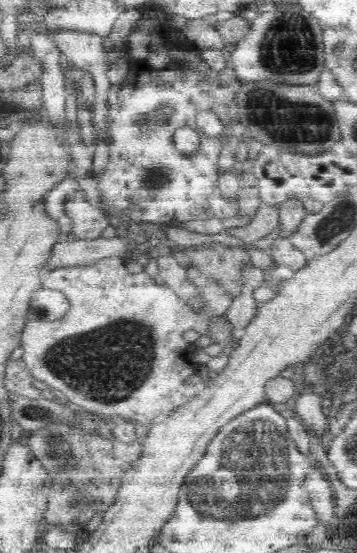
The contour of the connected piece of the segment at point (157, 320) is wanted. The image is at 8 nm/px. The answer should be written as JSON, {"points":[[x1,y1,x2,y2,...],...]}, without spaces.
{"points":[[113,257,90,265,73,264,50,269,44,275,43,286,57,289,66,296,68,306,65,314,57,320,28,319,20,338,24,350,22,360,35,379,45,382,65,402,97,414,153,422,159,412,171,414,198,393,199,388,190,382,197,369,192,359,193,346,183,339,183,333,191,329,205,334,207,314,224,314,232,300,231,297,221,296,213,285,209,285,209,281,205,281,205,277,199,277,193,269,188,269,188,277,205,297,204,311,195,313,165,283,159,284,145,271,128,273,125,263,122,258]]}

